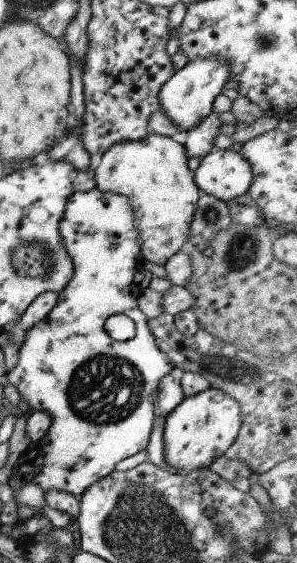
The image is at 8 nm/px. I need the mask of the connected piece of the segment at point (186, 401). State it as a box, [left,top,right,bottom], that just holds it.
[162,387,240,475]

